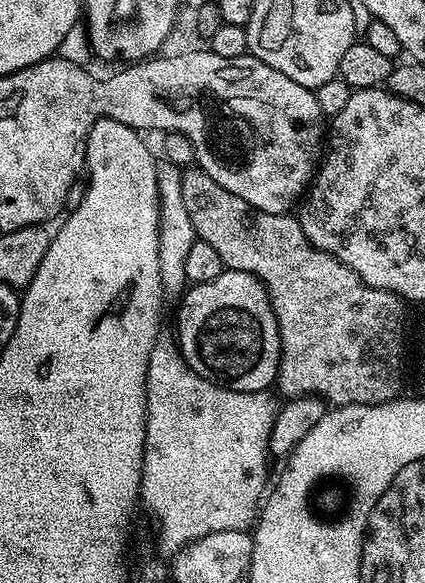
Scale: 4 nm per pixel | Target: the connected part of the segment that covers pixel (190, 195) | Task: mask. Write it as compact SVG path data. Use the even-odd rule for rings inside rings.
M196 165L182 170L181 185L183 187L183 205L186 207L189 216L191 216L191 225L195 229L197 237L207 241L207 245L212 245L219 252L219 257L225 262L228 270L251 273L264 285L265 291L269 294L271 309L275 313L275 321L281 338L281 360L279 361L275 387L276 390L282 391L286 400L297 399L301 395L315 395L318 399L333 407L346 407L352 403L387 403L390 399L398 398L402 394L401 370L405 367L406 300L399 298L390 291L375 289L371 285L367 285L356 273L351 269L347 269L347 265L343 265L343 261L339 261L335 257L331 257L331 253L323 253L323 249L311 245L311 241L307 241L307 237L303 233L300 218L289 213L276 215L275 213L261 212L259 209L253 208L242 197L237 197L234 193L223 189L223 185L219 185L207 172L202 171Z

